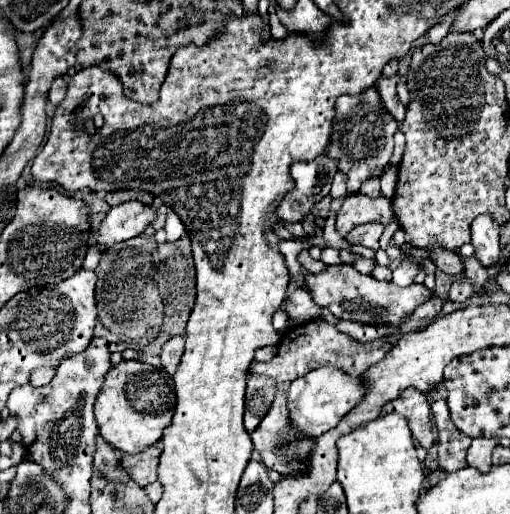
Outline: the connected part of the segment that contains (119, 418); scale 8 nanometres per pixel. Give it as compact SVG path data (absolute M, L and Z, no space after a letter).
M131 359L131 361L121 361L119 365L109 369L105 383L99 391L99 397L95 401L95 419L99 425L99 435L109 445L113 445L115 449L125 451L125 453L139 453L145 447L149 447L161 439L163 429L171 423L173 409L175 409L175 389L171 395L171 375L163 367L153 367L149 363Z

